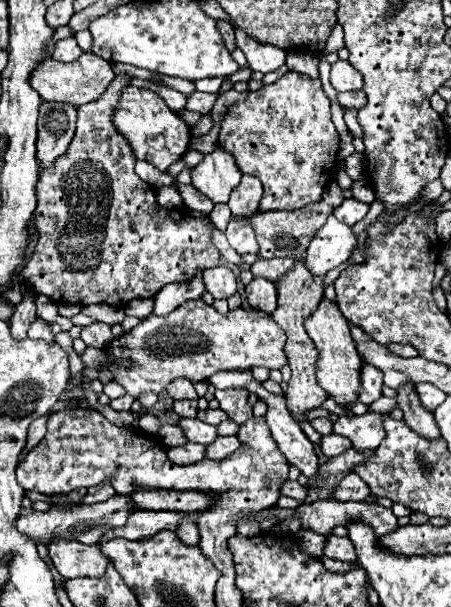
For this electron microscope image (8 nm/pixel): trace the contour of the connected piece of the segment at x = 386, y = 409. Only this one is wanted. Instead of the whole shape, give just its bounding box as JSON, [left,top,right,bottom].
[369,396,397,413]

